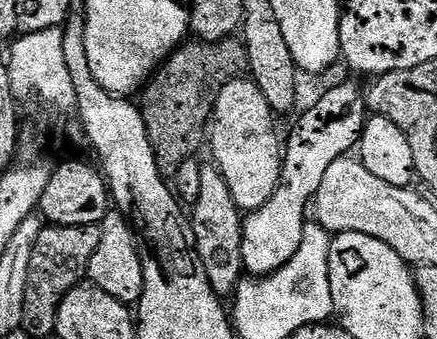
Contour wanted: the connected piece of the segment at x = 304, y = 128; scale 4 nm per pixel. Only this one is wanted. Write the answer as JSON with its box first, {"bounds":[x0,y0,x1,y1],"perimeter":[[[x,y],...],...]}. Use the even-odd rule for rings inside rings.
{"bounds":[241,91,368,277],"perimeter":[[[362,91],[327,92],[296,122],[281,152],[279,185],[277,190],[273,190],[273,198],[269,198],[269,202],[265,202],[265,206],[256,212],[246,213],[243,222],[241,254],[244,269],[252,277],[271,275],[285,266],[293,254],[297,254],[297,246],[301,246],[303,237],[303,226],[309,220],[309,205],[314,201],[317,190],[321,190],[325,170],[329,170],[333,162],[348,155],[358,145],[368,116]]]}

